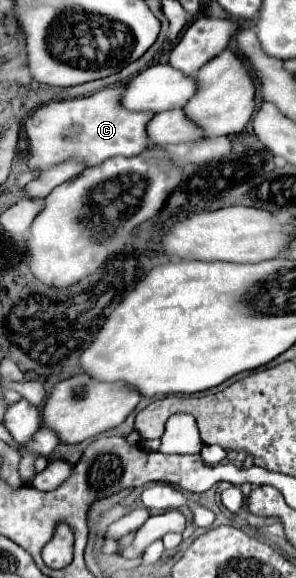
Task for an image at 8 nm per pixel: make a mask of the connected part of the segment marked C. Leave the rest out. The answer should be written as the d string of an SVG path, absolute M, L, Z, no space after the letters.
M125 86L103 88L85 98L49 102L27 118L25 130L29 136L29 168L43 170L61 164L69 158L97 166L113 156L137 156L149 146L147 124L153 112L133 112L121 106Z

